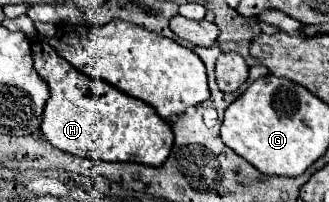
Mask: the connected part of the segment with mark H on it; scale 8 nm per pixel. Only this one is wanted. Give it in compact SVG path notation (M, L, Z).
M44 37L32 43L32 57L34 69L50 89L40 127L50 145L78 157L102 161L134 161L144 165L162 165L166 161L174 135L170 123L160 119L148 103L76 71Z

